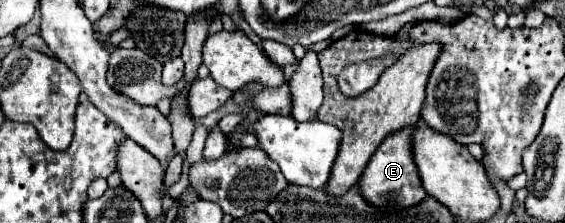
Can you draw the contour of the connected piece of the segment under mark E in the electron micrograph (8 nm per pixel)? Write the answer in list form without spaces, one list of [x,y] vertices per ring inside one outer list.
[[[403,127],[399,131],[395,131],[393,135],[389,135],[379,149],[375,151],[375,155],[371,157],[371,161],[367,163],[359,183],[361,183],[361,191],[363,197],[367,201],[371,201],[377,207],[411,207],[415,203],[421,203],[427,193],[421,185],[421,177],[419,177],[419,169],[415,165],[413,159],[413,135],[415,135],[417,127]]]

